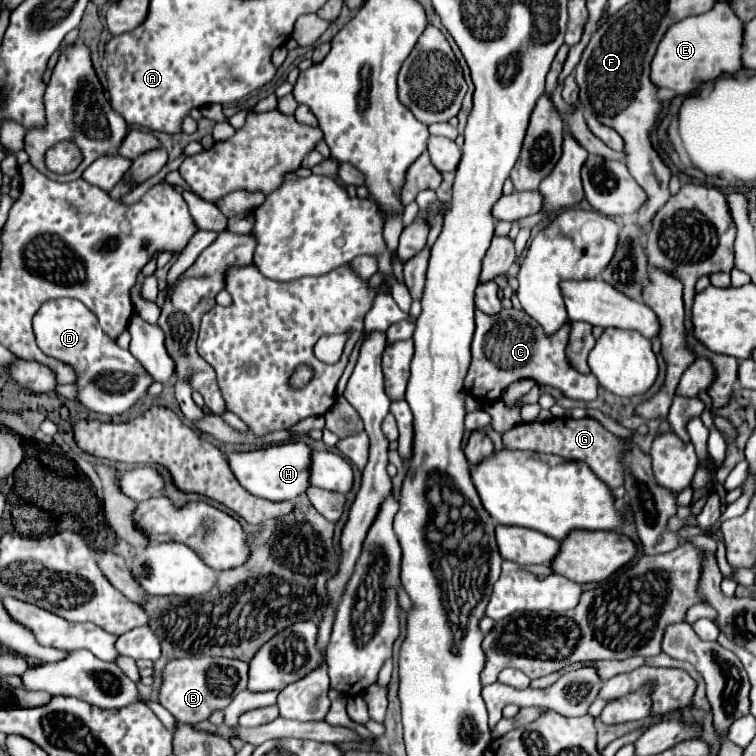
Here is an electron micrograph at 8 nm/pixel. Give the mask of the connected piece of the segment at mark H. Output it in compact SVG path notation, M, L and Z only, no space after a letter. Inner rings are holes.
M290 441L280 445L270 445L266 449L254 449L248 453L230 453L228 463L236 479L252 495L270 501L294 501L298 495L306 493L310 487L310 453L312 449L302 441Z

